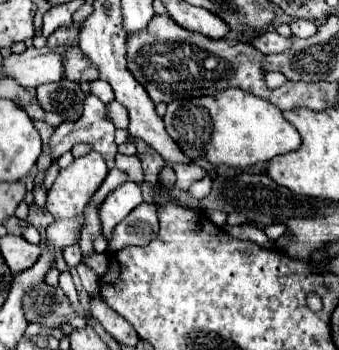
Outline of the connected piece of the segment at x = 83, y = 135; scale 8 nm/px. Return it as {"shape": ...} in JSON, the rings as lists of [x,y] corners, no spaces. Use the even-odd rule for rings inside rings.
{"shape":[[[92,93],[84,99],[84,113],[76,123],[62,123],[50,137],[50,157],[58,159],[70,151],[76,143],[92,145],[106,159],[108,169],[114,167],[116,127],[106,119],[106,105]]]}

